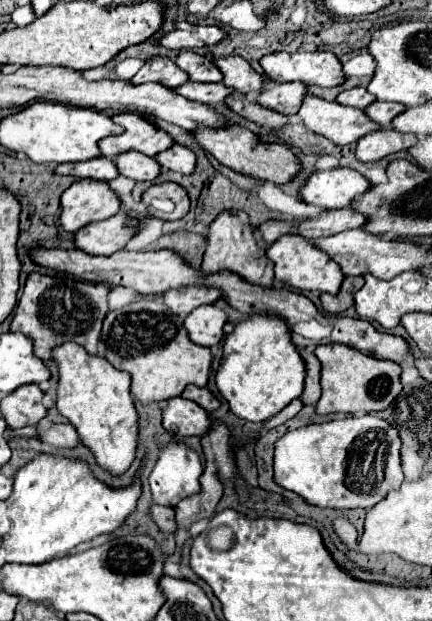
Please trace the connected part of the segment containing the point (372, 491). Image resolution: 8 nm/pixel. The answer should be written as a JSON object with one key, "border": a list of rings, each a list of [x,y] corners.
{"border":[[[373,415],[351,417],[345,421],[325,421],[325,423],[305,425],[285,433],[275,443],[275,483],[281,485],[283,489],[295,491],[307,503],[317,507],[369,509],[377,501],[381,501],[391,489],[397,489],[401,485],[403,471],[401,471],[399,449],[401,449],[401,439],[397,431],[387,421]]]}

